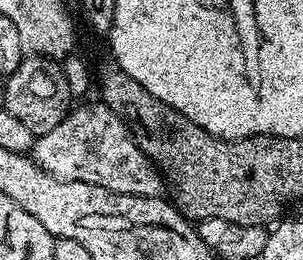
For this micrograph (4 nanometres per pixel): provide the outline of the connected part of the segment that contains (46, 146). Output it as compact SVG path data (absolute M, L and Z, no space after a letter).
M103 105L78 107L54 129L50 129L50 133L35 136L30 155L36 160L36 164L46 173L50 173L62 181L82 181L90 185L105 187L106 190L119 195L159 196L163 187L165 190L165 180L160 174L160 169L149 161L146 153L142 153L142 149L138 147L134 137L129 133L128 126L113 111Z

